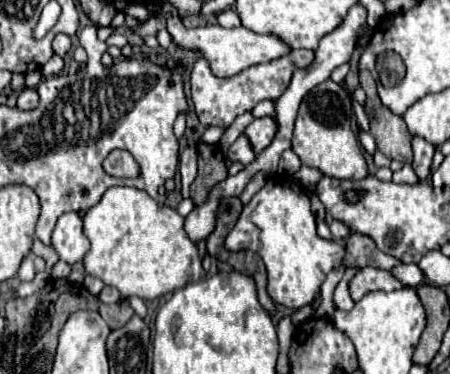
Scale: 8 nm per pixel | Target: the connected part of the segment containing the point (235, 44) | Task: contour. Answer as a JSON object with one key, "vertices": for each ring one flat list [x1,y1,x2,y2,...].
{"vertices":[[170,16,168,18,168,32,174,38,176,44,180,44,182,48,194,48,200,50,204,54,204,58,210,62,210,68,216,76,234,76,236,72,254,66,254,64,262,64,262,62,272,62,276,58,282,58,286,54,290,54,290,46,276,34,256,34,244,26,238,28,222,28,218,24,214,26,206,26,206,28,192,28,186,30,182,26,182,20,178,16]]}

